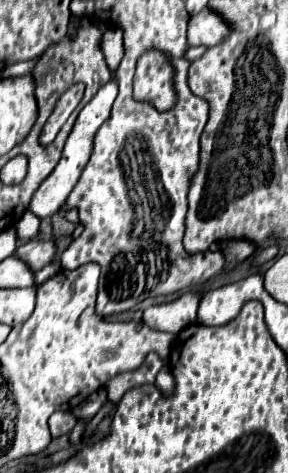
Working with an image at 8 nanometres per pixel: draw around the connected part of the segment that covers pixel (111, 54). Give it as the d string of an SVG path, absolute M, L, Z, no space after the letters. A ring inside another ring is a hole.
M108 28L102 36L102 52L108 62L108 68L114 72L120 66L124 48L122 48L122 30L120 28Z

